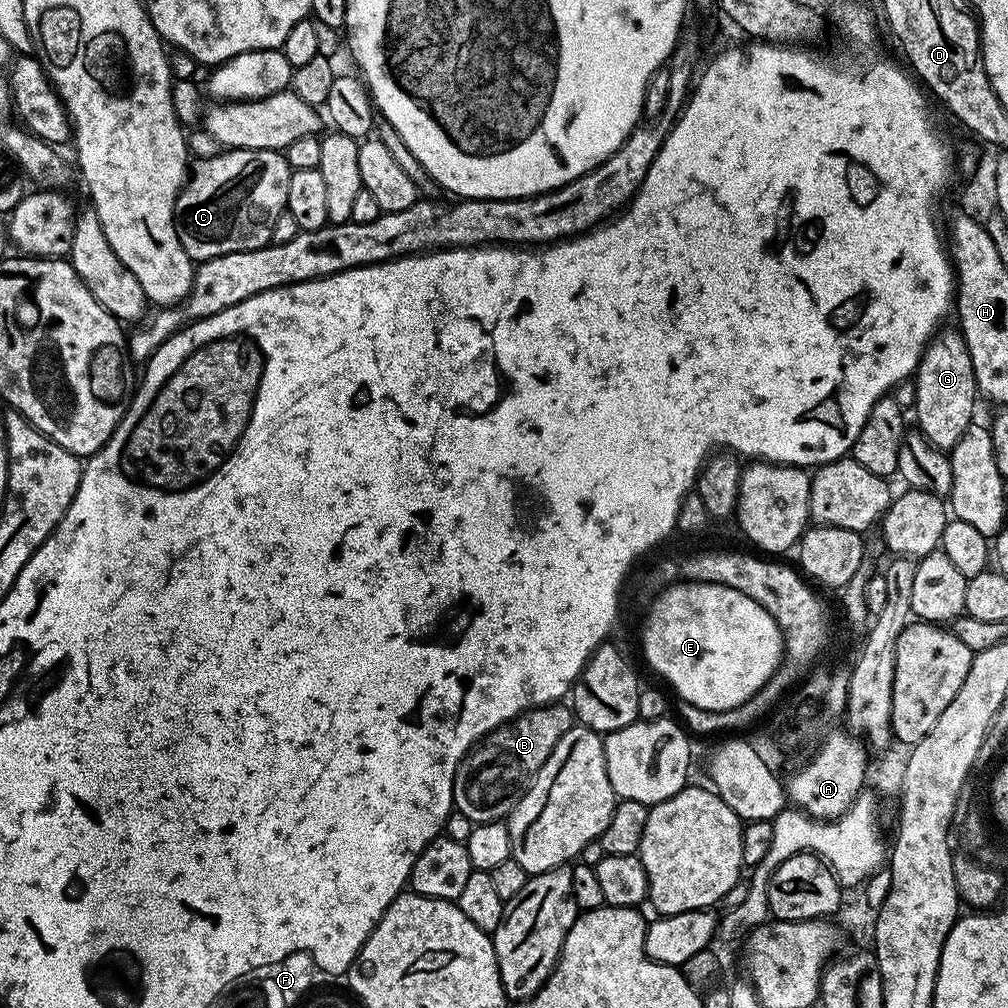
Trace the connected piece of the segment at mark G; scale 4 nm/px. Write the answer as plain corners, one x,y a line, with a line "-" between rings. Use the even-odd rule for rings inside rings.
946,329
937,331
929,341
914,373
916,382
914,415
918,420
917,427
927,441
934,448
948,452
973,423
978,393
969,348
957,329

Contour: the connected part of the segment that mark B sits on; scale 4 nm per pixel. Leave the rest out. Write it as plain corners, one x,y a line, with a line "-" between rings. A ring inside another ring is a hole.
557,702
545,704
542,708
532,708
529,712
515,716
509,724
504,724
501,728
495,728
493,732
489,732
472,751
465,754
456,772
452,795
455,811
466,814
466,818
470,818
473,824
504,820
516,807
517,802
524,797
526,790
532,785
533,778
538,774
538,770
542,770
546,758
550,758
554,746
558,746
562,734
566,734
566,730
570,730
573,726
574,713
571,707

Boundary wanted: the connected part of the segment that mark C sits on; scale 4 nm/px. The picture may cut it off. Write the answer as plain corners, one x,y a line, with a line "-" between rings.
230,148
220,150
217,156
208,156
197,164
195,161
172,208
172,224
186,254
193,262
199,262
222,254
267,246
272,239
274,222
278,222
288,207
291,177
287,158
283,151
275,148

